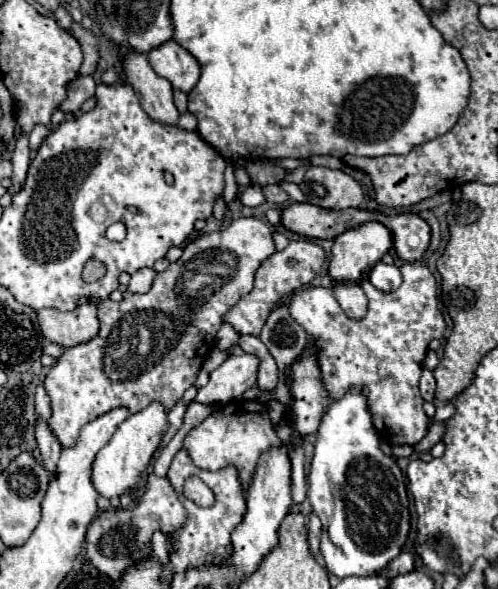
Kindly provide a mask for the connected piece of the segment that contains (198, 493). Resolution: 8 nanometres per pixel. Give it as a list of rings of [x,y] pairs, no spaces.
[[[189,477],[184,485],[184,495],[197,505],[210,507],[215,504],[214,494],[198,477]]]

